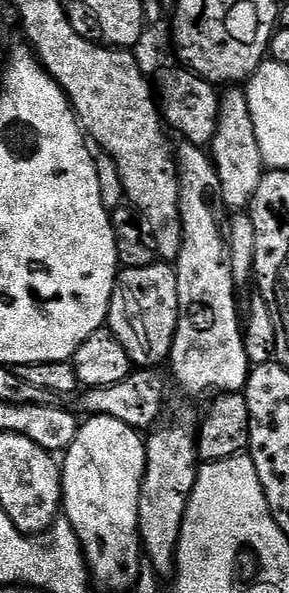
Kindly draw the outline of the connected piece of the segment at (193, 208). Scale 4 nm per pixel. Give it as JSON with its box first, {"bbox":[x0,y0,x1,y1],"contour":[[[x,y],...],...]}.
{"bbox":[167,141,251,394],"contour":[[[182,141],[180,143],[181,147],[178,145],[175,150],[175,157],[177,159],[177,179],[179,180],[179,216],[181,217],[181,231],[183,232],[183,248],[179,252],[179,256],[177,257],[175,263],[175,269],[177,271],[177,287],[179,288],[179,324],[177,325],[177,339],[173,342],[173,350],[169,354],[169,361],[167,363],[168,369],[173,369],[173,378],[178,382],[179,385],[182,386],[183,389],[186,390],[189,394],[205,394],[208,390],[213,390],[212,392],[241,392],[245,389],[245,381],[249,379],[249,372],[251,369],[251,363],[249,361],[249,357],[247,356],[247,352],[245,351],[245,336],[243,333],[243,322],[239,317],[239,310],[237,314],[237,286],[233,283],[233,262],[229,259],[229,242],[225,239],[225,214],[227,215],[227,207],[225,205],[225,201],[223,200],[223,192],[219,188],[219,172],[213,166],[213,159],[210,157],[208,153],[202,147],[192,146],[190,142]]]}

